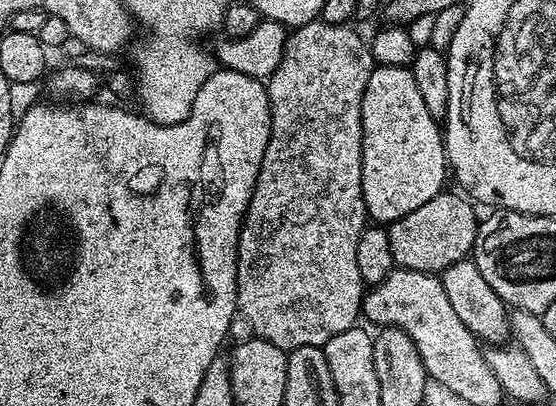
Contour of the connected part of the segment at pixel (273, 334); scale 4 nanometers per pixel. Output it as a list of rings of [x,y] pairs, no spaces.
[[[323,20],[307,22],[305,26],[297,26],[288,35],[288,43],[282,52],[282,58],[278,64],[278,68],[274,68],[274,72],[266,80],[268,88],[268,99],[270,100],[270,112],[272,113],[272,131],[270,132],[270,140],[266,144],[266,156],[262,160],[262,168],[258,172],[258,180],[254,184],[254,192],[252,199],[248,205],[248,211],[244,213],[244,223],[240,229],[240,239],[238,240],[238,248],[236,249],[236,308],[239,317],[248,321],[248,326],[253,335],[262,340],[266,340],[270,344],[274,344],[278,348],[282,348],[286,352],[294,348],[302,348],[303,346],[318,346],[323,348],[326,340],[330,340],[330,336],[338,336],[338,332],[346,332],[351,326],[357,325],[358,319],[362,314],[364,305],[364,295],[366,293],[366,284],[362,280],[362,276],[358,272],[358,236],[362,236],[366,225],[366,211],[364,208],[364,197],[362,196],[362,96],[366,92],[366,80],[370,80],[370,72],[374,69],[372,61],[371,45],[356,30],[351,30],[351,25],[345,24],[326,24]]]

